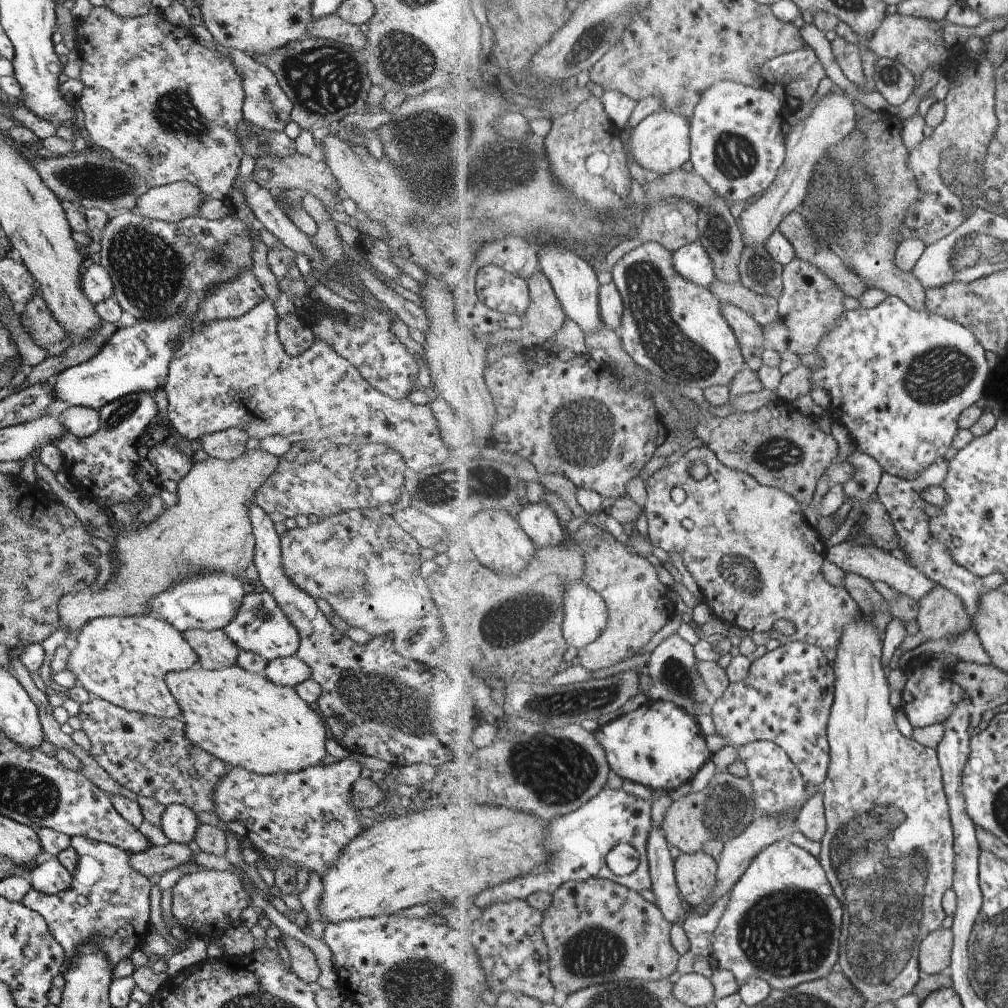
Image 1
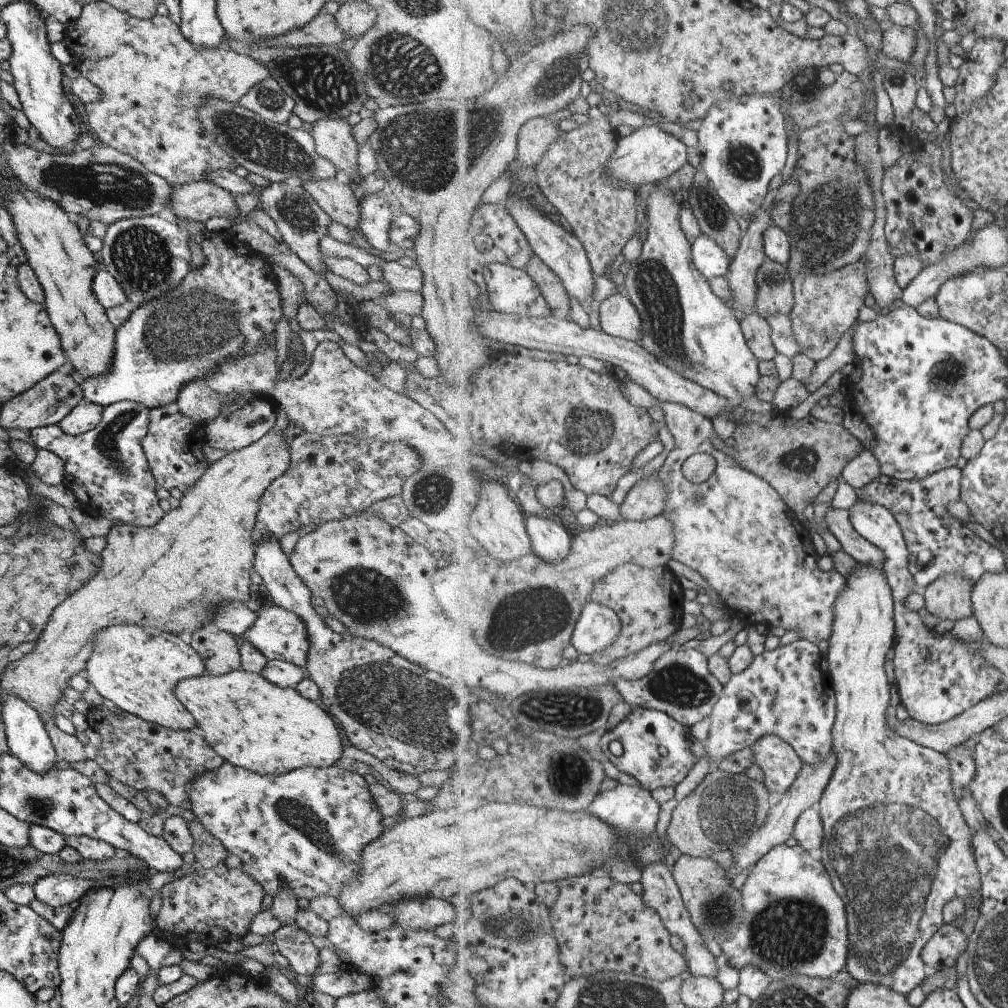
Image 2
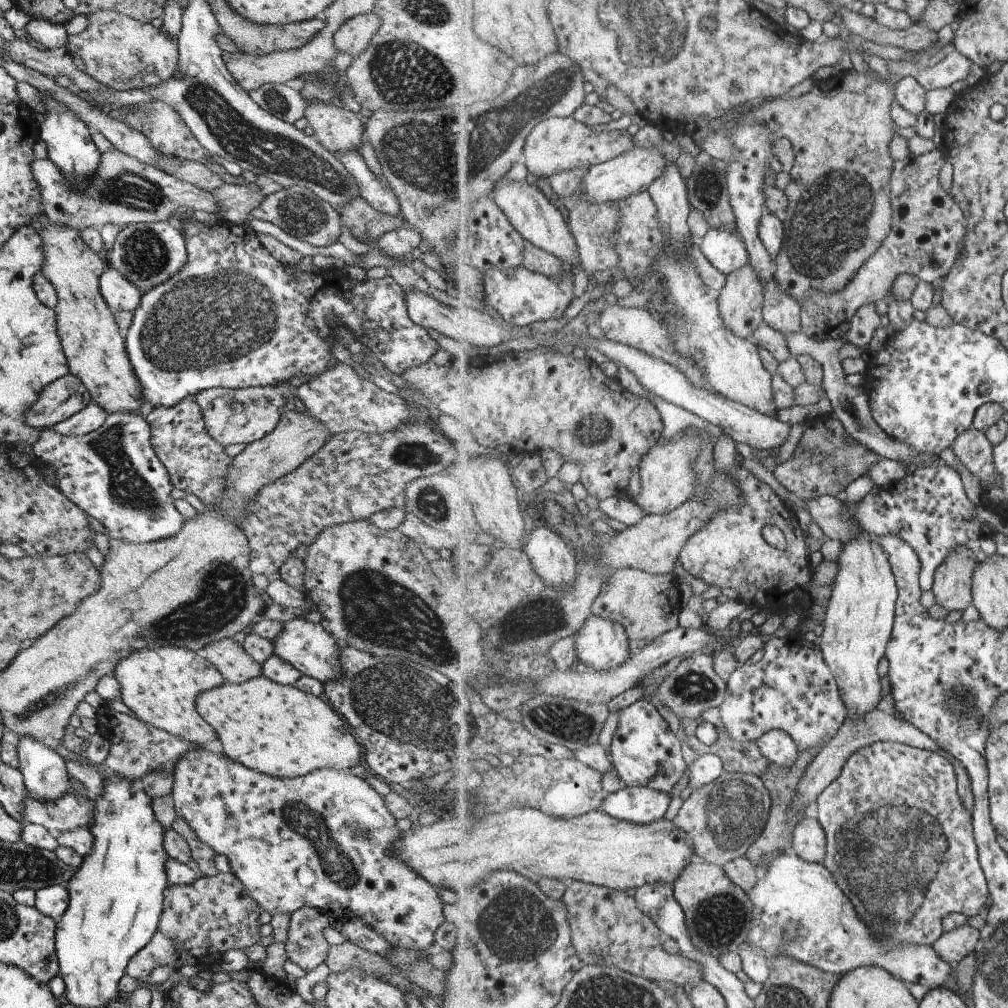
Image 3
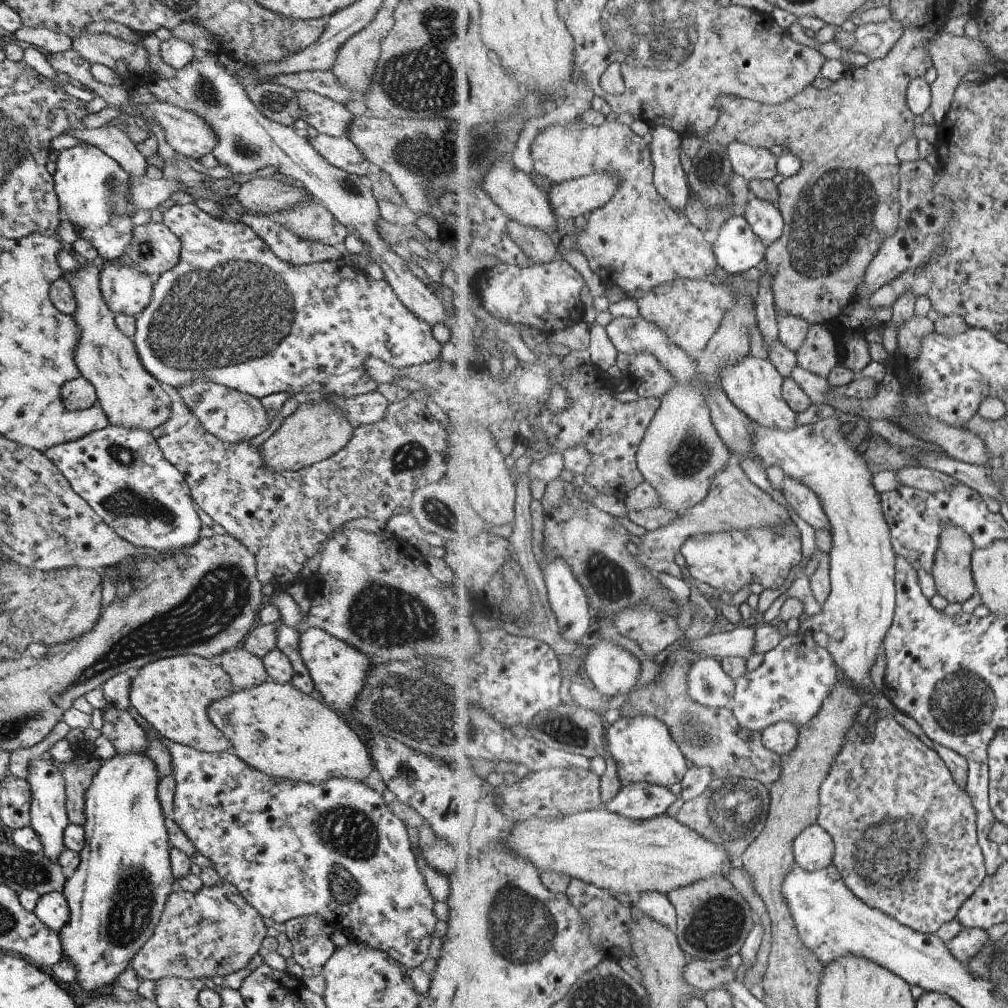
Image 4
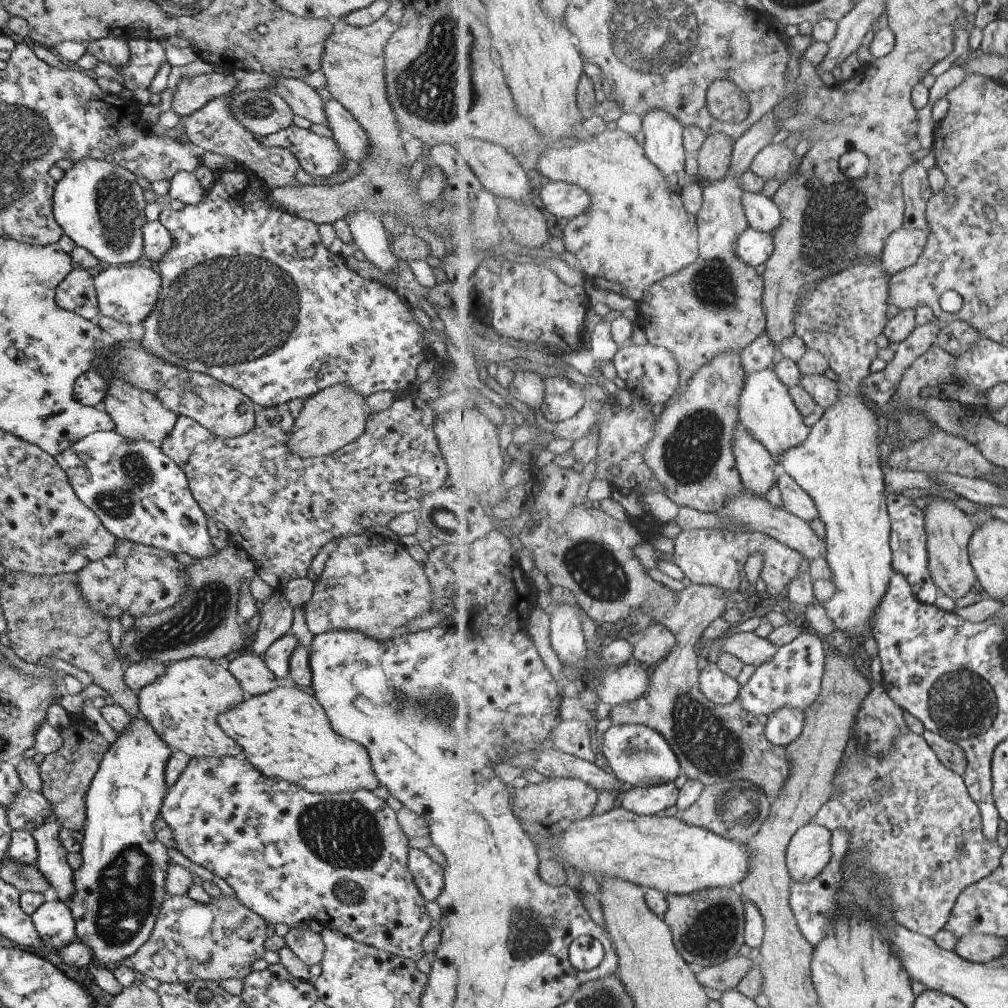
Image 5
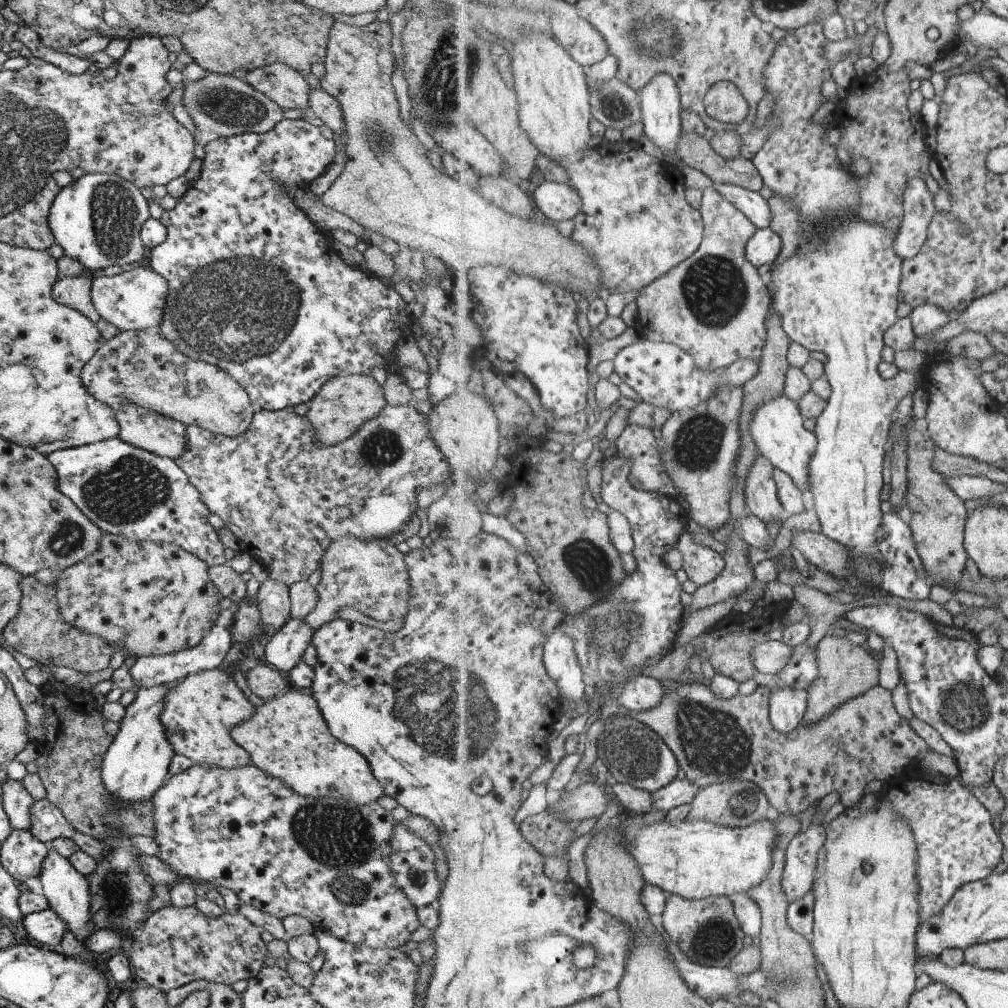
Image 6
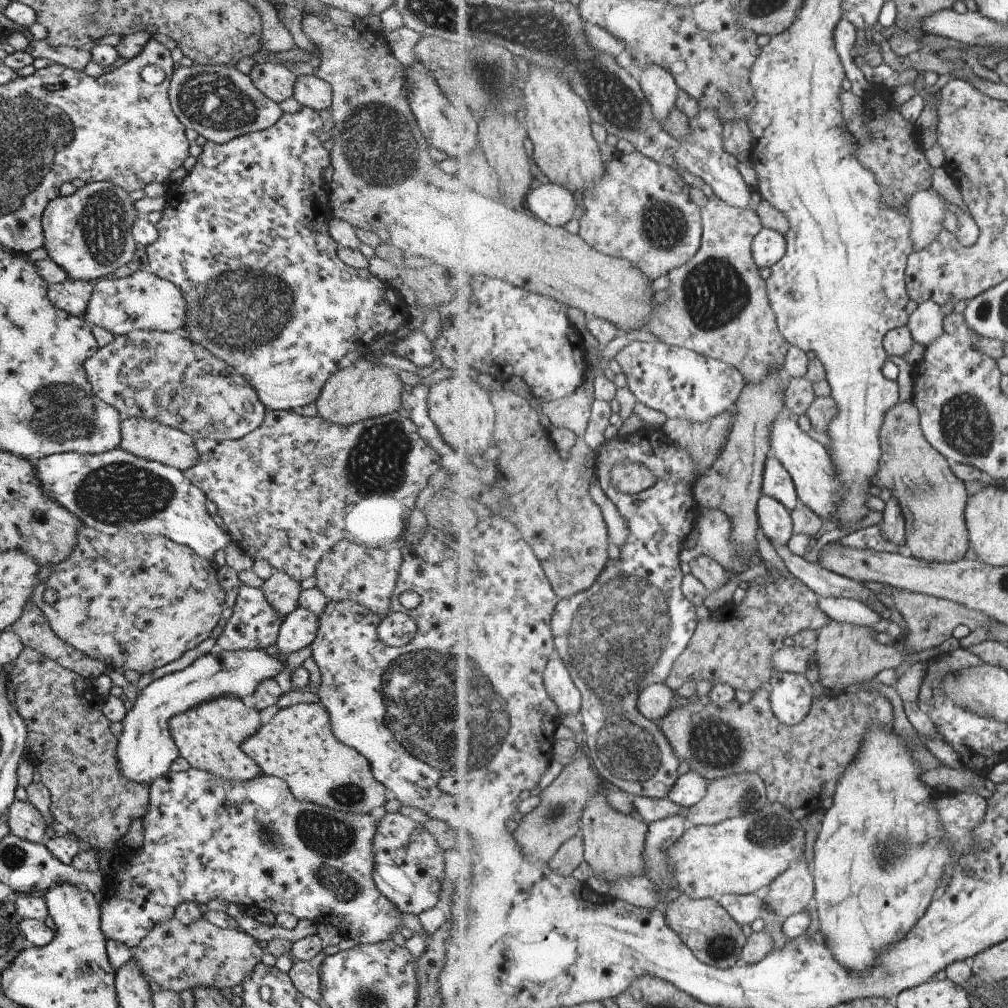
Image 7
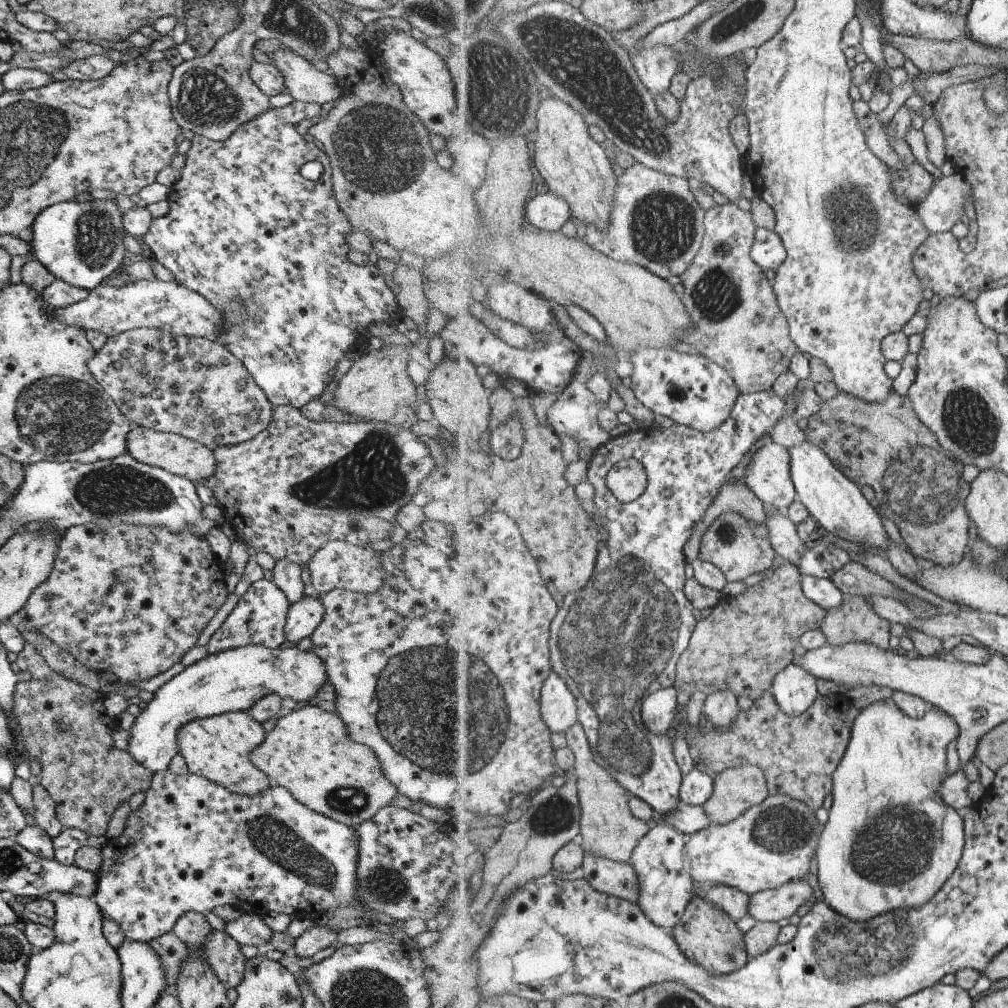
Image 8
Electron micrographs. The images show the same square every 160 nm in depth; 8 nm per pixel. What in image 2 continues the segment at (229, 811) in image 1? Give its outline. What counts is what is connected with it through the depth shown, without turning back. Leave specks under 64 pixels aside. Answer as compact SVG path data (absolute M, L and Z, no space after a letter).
M223 761L218 769L205 771L198 774L187 784L186 793L188 794L189 810L193 813L195 820L204 826L209 834L212 834L228 854L235 854L241 861L241 870L250 876L267 896L274 897L279 891L285 889L295 898L305 898L313 900L319 896L333 896L337 898L341 889L360 872L360 854L362 848L376 839L384 830L381 826L382 814L378 811L376 804L372 802L371 793L368 791L368 784L362 776L333 766L327 768L303 767L289 771L282 775L260 775L240 766L233 766Z

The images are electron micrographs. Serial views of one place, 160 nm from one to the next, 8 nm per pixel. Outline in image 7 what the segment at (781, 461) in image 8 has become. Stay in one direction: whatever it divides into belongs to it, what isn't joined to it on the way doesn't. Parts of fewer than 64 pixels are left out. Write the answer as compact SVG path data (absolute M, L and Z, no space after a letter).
M775 454L766 461L762 494L776 498L790 511L795 510L800 501L792 474Z

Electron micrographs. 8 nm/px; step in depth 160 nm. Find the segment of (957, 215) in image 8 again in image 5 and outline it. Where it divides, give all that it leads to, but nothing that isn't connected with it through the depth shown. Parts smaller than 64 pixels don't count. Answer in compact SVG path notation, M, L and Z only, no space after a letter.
M920 162L915 163L904 172L902 181L905 187L905 224L889 237L882 256L884 267L892 276L908 266L914 265L919 260L928 244L929 233L931 233L927 212L929 201L934 192L931 190L931 184L929 184L927 169Z

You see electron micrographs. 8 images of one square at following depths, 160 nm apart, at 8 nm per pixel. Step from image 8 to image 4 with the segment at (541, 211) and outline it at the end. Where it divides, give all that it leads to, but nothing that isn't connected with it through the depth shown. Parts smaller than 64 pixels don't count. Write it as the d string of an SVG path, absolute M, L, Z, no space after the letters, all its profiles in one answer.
M599 173L556 183L548 196L558 218L576 220L605 206L619 188L617 175Z

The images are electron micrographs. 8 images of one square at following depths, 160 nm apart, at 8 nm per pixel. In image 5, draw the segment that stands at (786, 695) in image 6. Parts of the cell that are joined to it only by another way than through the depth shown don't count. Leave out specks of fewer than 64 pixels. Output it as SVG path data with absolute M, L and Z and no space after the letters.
M783 707L766 718L766 735L776 745L789 746L803 732L806 711L799 707Z

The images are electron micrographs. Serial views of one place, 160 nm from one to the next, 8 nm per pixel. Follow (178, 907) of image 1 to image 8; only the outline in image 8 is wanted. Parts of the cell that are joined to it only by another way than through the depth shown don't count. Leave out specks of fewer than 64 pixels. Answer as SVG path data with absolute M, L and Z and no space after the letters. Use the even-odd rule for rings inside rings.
M213 930L200 949L202 957L225 991L235 989L243 977L246 958L242 956L240 946L224 931ZM171 932L151 940L147 945L161 962L167 987L173 988L180 965L188 957L188 949Z

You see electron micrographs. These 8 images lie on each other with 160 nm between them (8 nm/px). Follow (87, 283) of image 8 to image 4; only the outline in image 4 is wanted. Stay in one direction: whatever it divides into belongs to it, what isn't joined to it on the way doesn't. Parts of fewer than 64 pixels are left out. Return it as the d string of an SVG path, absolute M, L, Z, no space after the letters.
M91 145L61 150L55 168L52 183L61 216L72 223L79 239L91 243L100 264L122 261L134 227L131 212L135 208L129 202L128 174L110 156Z

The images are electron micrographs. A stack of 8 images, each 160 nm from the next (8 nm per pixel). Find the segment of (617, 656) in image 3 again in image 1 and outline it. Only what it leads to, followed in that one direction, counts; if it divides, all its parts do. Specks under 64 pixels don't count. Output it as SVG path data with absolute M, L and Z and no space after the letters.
M582 580L566 587L564 609L566 641L579 650L595 642L609 622L605 599Z

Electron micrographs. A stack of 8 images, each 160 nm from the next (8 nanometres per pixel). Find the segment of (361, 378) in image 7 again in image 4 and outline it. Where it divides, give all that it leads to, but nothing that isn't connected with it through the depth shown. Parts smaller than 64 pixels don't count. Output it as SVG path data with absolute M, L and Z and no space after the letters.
M321 397L312 403L299 403L295 411L283 419L279 428L259 446L261 458L268 469L296 471L328 459L341 450L352 437L354 427L339 407Z

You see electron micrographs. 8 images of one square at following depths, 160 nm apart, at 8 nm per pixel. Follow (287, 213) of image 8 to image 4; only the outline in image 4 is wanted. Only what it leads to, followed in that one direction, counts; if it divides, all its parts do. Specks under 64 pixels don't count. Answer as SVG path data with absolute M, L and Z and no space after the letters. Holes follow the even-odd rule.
M317 133L316 136L307 137L306 141L311 148L331 166L351 175L368 175L372 170L368 162L361 156L357 147L345 136L332 137ZM195 203L172 205L170 209L162 212L161 223L179 239L178 261L172 269L163 271L155 278L149 304L134 317L134 333L131 338L143 368L160 384L178 387L188 385L193 381L209 381L238 390L256 399L273 392L289 392L293 396L303 392L305 395L318 395L321 398L333 394L339 397L354 397L370 393L377 388L377 383L372 381L363 369L363 362L369 356L380 358L393 368L405 368L405 366L435 359L439 362L448 362L443 356L445 342L438 339L435 330L429 324L418 319L398 301L391 287L383 279L371 279L363 271L347 266L341 260L312 262L306 265L293 265L282 261L271 252L269 246L256 235L252 228L238 221L215 218L199 210Z

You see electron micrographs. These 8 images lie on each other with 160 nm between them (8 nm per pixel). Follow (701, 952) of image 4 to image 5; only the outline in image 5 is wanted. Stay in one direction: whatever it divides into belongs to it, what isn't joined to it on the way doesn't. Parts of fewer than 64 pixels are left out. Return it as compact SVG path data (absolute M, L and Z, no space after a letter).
M713 887L688 895L666 893L666 897L669 908L663 917L672 927L677 950L680 951L680 955L688 964L698 964L703 968L723 964L729 959L735 958L739 954L739 948L746 944L745 899L743 894L737 894L735 890L729 887Z

